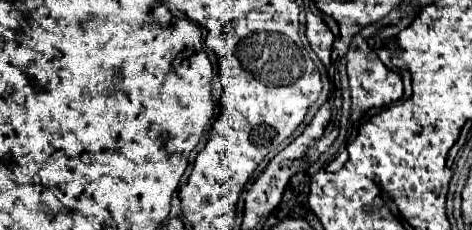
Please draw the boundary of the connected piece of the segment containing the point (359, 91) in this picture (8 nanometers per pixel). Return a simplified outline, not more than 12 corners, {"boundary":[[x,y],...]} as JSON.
{"boundary":[[365,42],[347,62],[363,114],[403,96],[403,78]]}

